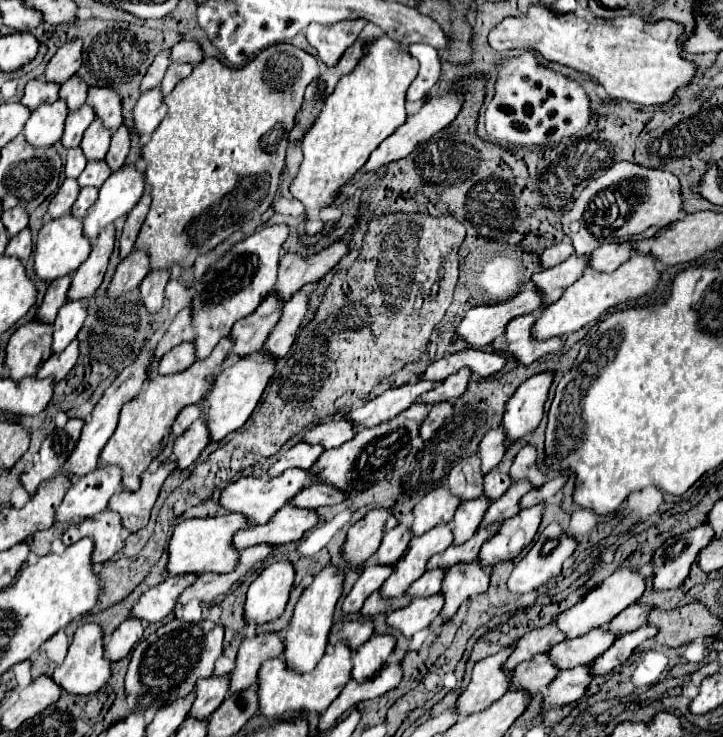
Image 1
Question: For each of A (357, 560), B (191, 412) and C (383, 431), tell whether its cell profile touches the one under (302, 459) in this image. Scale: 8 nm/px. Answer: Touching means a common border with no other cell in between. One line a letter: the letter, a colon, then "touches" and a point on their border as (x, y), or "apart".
A: apart
B: apart
C: touches (318, 459)

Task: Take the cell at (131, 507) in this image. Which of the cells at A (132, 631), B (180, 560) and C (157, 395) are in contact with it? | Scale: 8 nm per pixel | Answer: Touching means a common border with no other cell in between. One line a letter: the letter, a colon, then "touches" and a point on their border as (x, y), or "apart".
A: apart
B: apart
C: touches (140, 483)

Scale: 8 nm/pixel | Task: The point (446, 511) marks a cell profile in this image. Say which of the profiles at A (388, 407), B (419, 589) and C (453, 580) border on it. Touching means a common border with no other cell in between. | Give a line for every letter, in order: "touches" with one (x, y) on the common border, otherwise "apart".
A: apart
B: apart
C: apart

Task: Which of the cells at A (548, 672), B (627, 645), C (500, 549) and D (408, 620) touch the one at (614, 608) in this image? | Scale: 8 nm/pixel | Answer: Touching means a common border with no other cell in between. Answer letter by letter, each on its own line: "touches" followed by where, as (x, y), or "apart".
A: apart
B: apart
C: apart
D: apart

